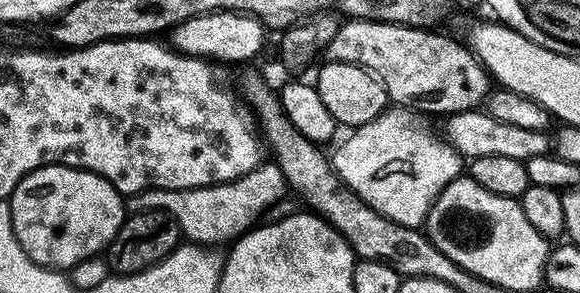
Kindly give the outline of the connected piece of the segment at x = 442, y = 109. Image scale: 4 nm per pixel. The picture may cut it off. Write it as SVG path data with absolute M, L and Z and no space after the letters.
M349 18L341 24L334 39L328 43L326 55L331 61L350 62L375 74L383 83L389 100L395 106L418 109L424 113L438 113L440 117L479 108L487 100L492 89L488 70L461 40L458 42L434 32L436 31L429 28L411 28L408 25L390 24L387 21Z

